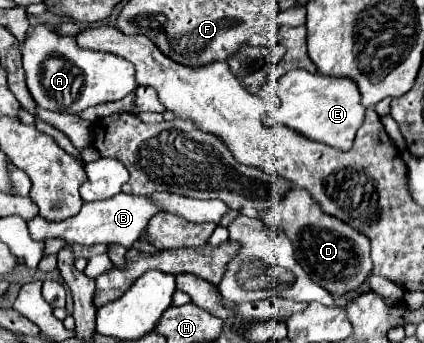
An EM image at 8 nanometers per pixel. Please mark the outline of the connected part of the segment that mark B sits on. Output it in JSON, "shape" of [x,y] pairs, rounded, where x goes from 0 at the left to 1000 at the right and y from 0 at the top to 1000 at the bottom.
{"shape":[[[278,563],[278,569],[269,569],[264,580],[250,580],[250,586],[198,592],[184,627],[175,627],[165,638],[151,638],[151,644],[118,644],[118,638],[104,638],[104,633],[85,627],[80,638],[66,644],[66,679],[85,703],[108,703],[108,697],[137,691],[156,708],[189,708],[189,714],[278,708],[297,726],[311,726],[316,703],[340,673],[354,633],[368,627],[373,615],[382,615],[382,609],[368,603],[363,592],[354,592],[344,574]]]}

